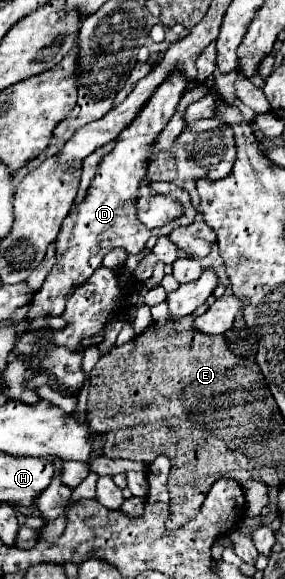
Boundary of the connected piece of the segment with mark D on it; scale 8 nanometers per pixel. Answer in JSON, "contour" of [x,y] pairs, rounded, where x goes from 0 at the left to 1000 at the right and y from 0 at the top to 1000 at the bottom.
{"contour":[[[614,119],[544,154],[523,174],[488,188],[481,202],[411,233],[404,254],[354,275],[340,288],[340,302],[312,320],[298,347],[263,361],[249,361],[200,406],[200,454],[179,465],[137,506],[123,506],[109,520],[95,547],[116,558],[102,568],[151,568],[165,565],[158,544],[221,541],[228,516],[242,513],[242,506],[319,478],[319,472],[354,458],[368,437],[382,437],[404,427],[432,427],[446,437],[488,437],[509,430],[516,409],[537,402],[516,399],[516,392],[481,382],[474,344],[488,337],[488,316],[516,295],[523,257],[551,240],[551,233],[565,230],[565,223],[607,202],[649,154],[656,154],[649,126],[635,119]]]}

